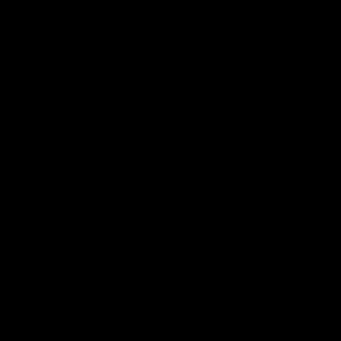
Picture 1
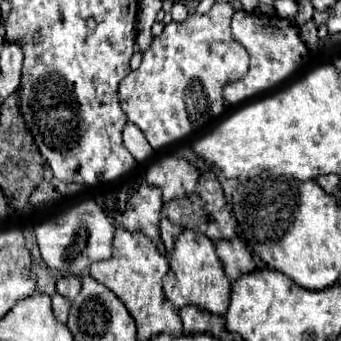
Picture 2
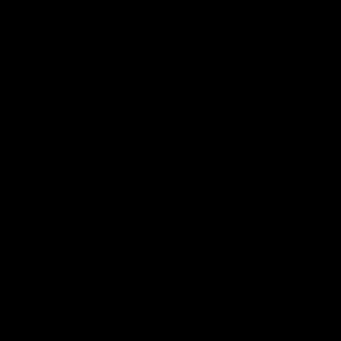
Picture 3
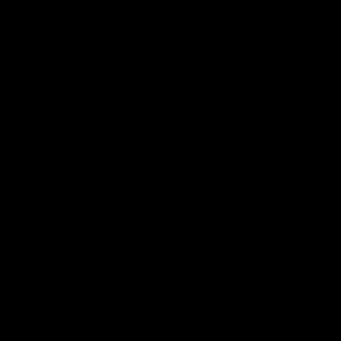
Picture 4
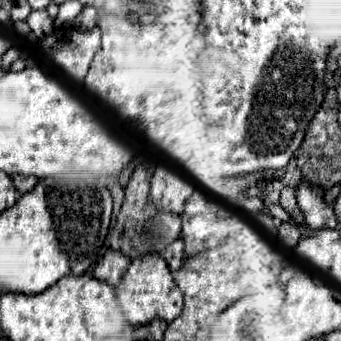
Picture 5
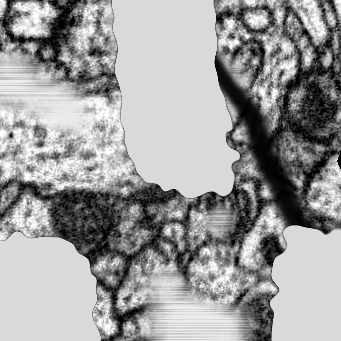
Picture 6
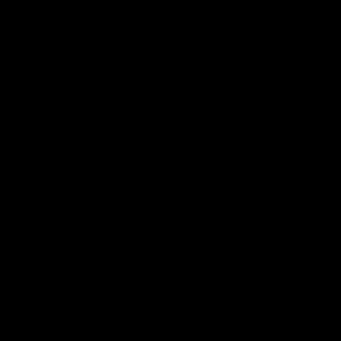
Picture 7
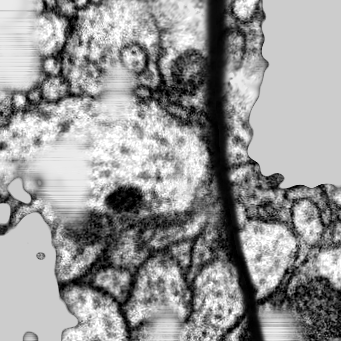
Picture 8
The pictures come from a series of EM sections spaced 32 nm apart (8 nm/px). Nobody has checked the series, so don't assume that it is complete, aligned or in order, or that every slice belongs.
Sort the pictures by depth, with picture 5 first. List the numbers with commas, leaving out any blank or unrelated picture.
5, 2, 6, 8

